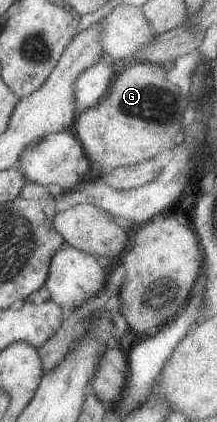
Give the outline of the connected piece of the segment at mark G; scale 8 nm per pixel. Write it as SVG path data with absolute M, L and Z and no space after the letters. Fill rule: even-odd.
M148 62L123 65L98 105L79 110L71 132L98 171L160 159L164 149L176 145L172 137L176 131L182 131L180 127L186 127L182 113L188 103L180 95L180 89L166 81L167 70L168 67Z

